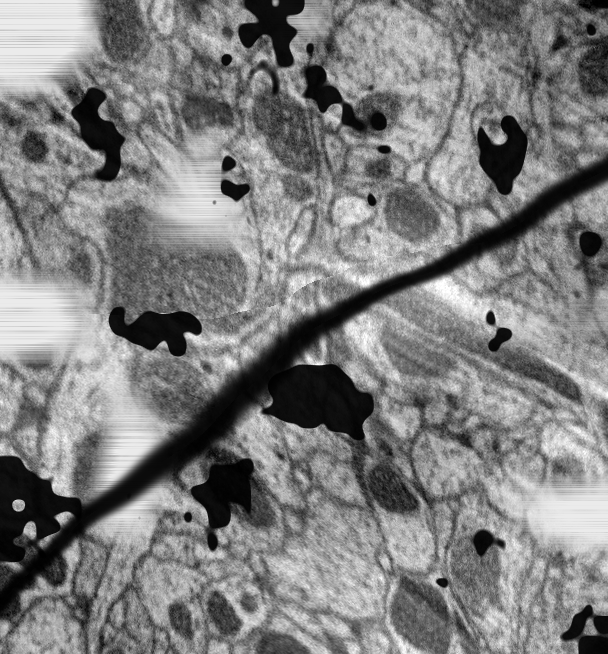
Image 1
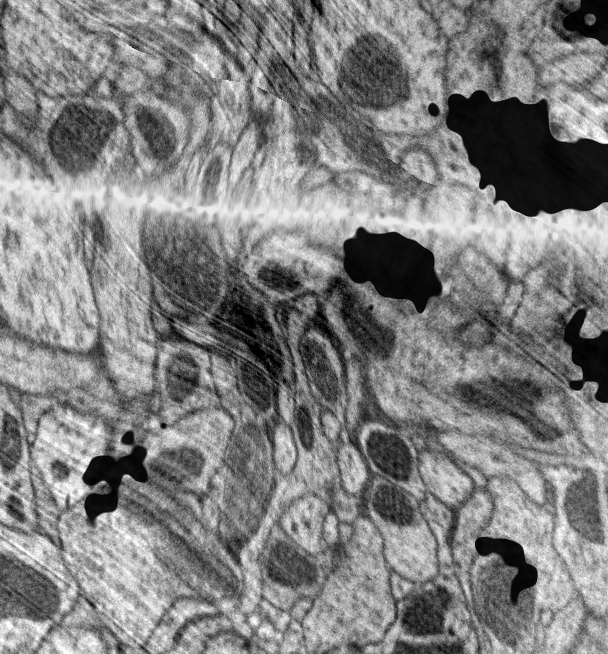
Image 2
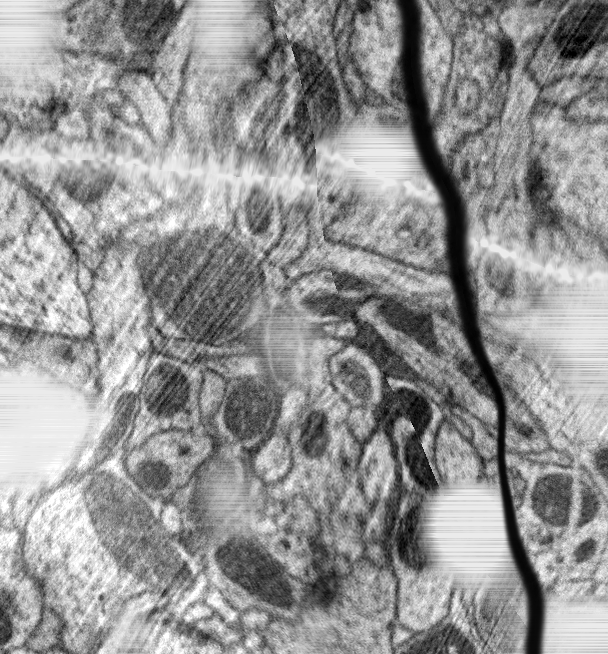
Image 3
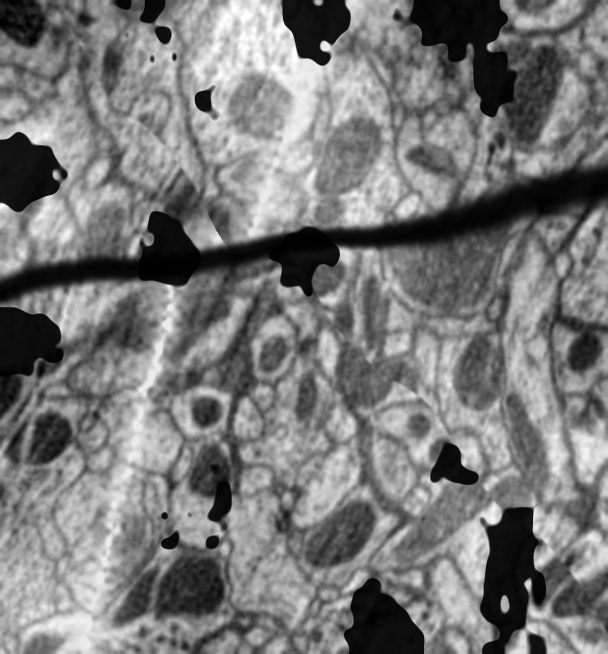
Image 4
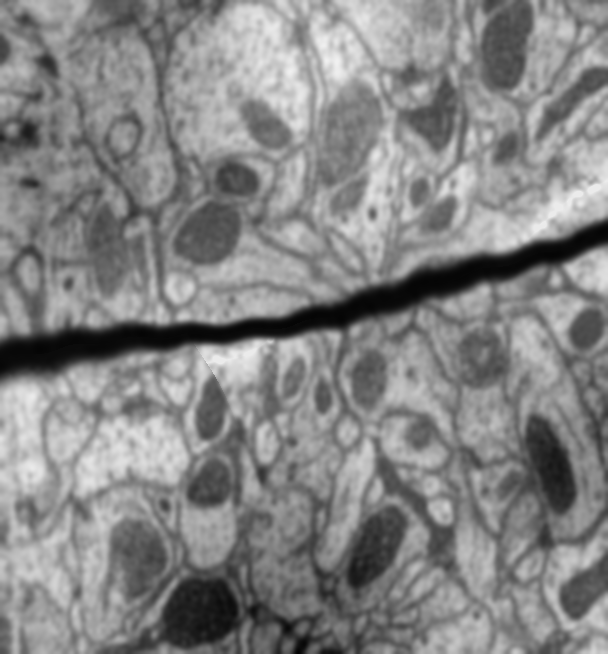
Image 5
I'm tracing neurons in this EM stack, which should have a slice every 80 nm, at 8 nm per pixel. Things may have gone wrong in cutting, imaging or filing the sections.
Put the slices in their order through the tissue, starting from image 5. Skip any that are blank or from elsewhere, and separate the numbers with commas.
5, 1, 4, 3, 2

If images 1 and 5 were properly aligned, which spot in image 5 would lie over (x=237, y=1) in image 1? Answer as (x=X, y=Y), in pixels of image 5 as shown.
(x=384, y=5)

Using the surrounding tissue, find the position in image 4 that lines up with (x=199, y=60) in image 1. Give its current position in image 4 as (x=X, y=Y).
(x=447, y=111)

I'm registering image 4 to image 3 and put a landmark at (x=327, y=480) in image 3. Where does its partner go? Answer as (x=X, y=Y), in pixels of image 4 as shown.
(x=292, y=445)

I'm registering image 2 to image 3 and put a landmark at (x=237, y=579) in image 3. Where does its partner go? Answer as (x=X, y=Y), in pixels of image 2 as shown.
(x=277, y=579)

